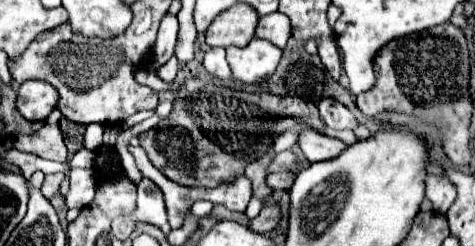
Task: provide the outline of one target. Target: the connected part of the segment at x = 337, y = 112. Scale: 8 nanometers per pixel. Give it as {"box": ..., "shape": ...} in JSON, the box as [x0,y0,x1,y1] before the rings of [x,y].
{"box":[319,98,357,130],"shape":[[[323,98],[319,102],[319,112],[321,112],[323,122],[335,130],[355,128],[355,124],[357,124],[357,118],[353,116],[353,112],[335,98]]]}

